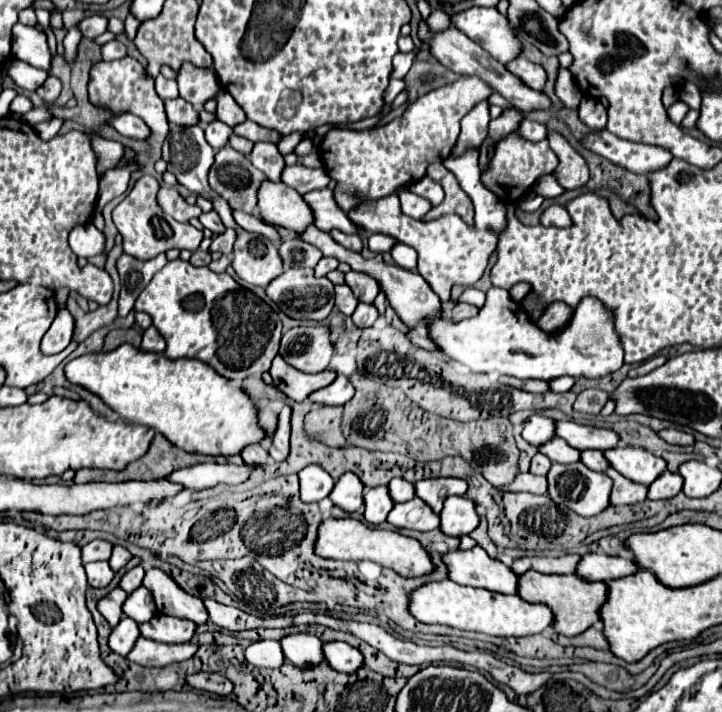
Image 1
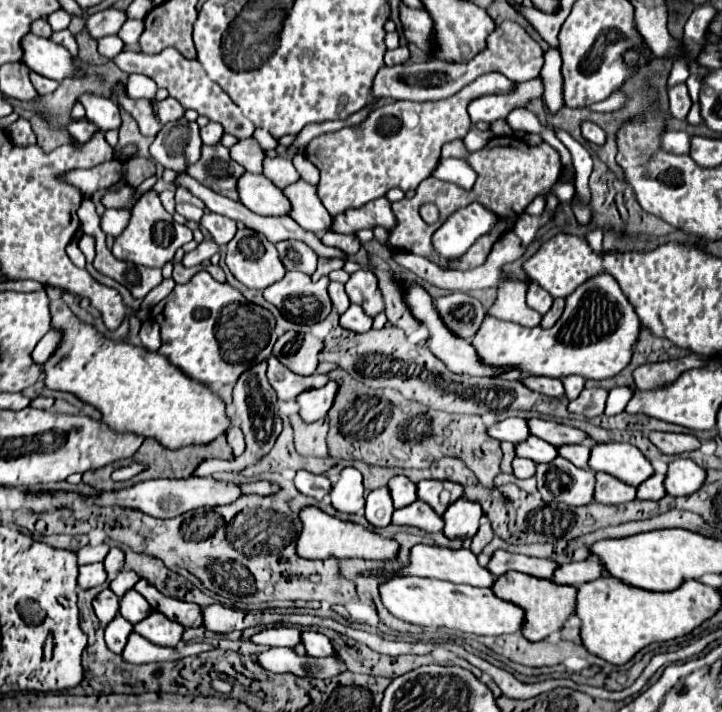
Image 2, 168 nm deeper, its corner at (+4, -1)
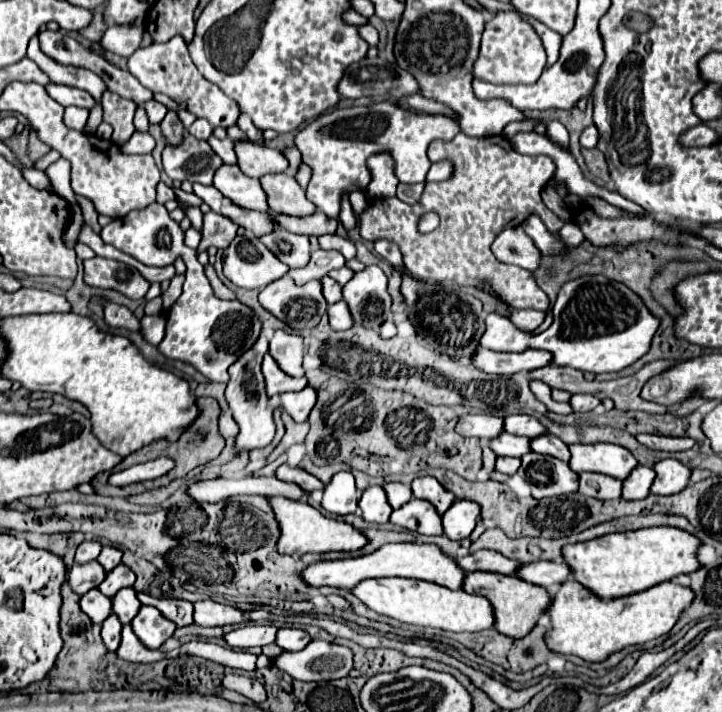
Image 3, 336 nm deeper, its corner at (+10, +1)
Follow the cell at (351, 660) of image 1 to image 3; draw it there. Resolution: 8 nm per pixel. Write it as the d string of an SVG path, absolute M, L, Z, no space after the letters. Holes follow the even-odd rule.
M280 628L274 640L274 644L278 644L284 652L296 652L304 648L308 642L310 642L310 636L300 628Z

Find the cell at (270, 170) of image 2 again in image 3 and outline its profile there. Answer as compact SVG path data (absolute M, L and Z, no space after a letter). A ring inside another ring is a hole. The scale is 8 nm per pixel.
M238 140L234 142L238 168L252 178L260 178L264 174L278 174L288 168L288 160L282 152L268 148L264 144Z

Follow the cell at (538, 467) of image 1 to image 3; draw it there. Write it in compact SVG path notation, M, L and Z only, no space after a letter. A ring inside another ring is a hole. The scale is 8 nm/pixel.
M506 456L496 458L496 470L502 474L514 474L518 468L520 468L520 458L506 458Z

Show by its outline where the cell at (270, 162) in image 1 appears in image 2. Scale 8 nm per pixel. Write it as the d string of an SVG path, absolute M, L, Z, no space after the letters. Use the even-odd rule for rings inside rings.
M244 138L238 140L232 148L230 148L230 156L242 164L248 172L252 174L262 174L262 162L266 158L266 152L262 150L262 146L258 146L258 142L254 142L254 138Z

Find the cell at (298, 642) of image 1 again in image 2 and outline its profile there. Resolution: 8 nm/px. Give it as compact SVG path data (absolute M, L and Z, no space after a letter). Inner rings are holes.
M264 628L262 632L254 634L250 640L264 646L294 648L302 644L302 632L298 628Z

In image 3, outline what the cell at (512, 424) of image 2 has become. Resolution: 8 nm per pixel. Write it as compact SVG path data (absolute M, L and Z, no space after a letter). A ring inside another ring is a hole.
M464 414L456 422L456 432L460 436L476 436L476 438L494 438L502 432L502 418L490 414Z

